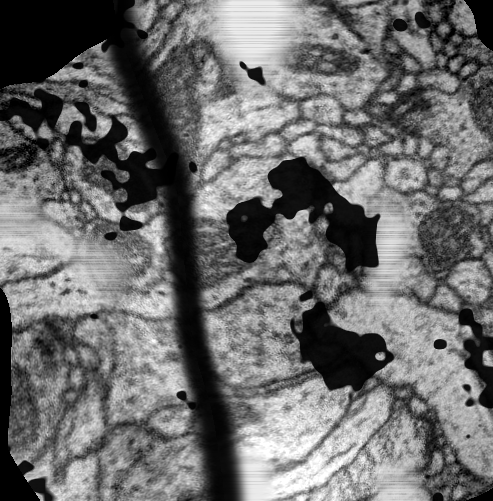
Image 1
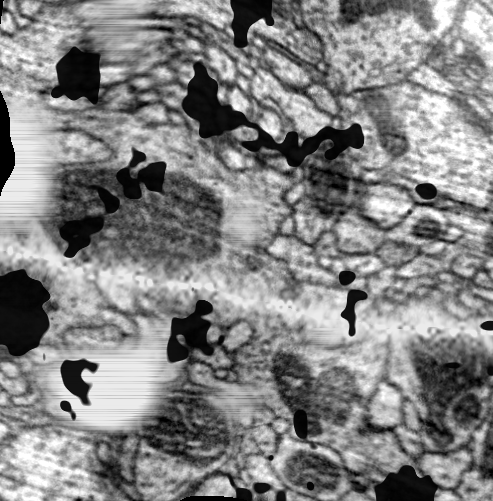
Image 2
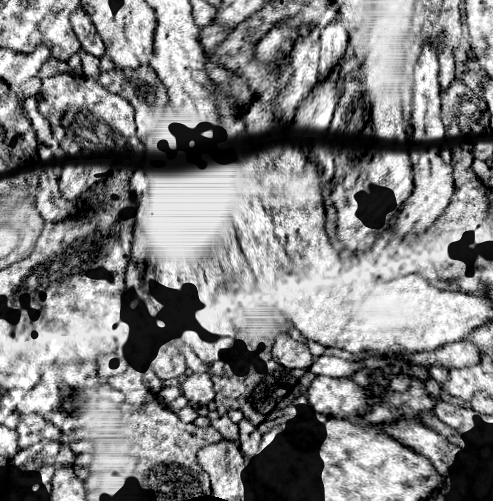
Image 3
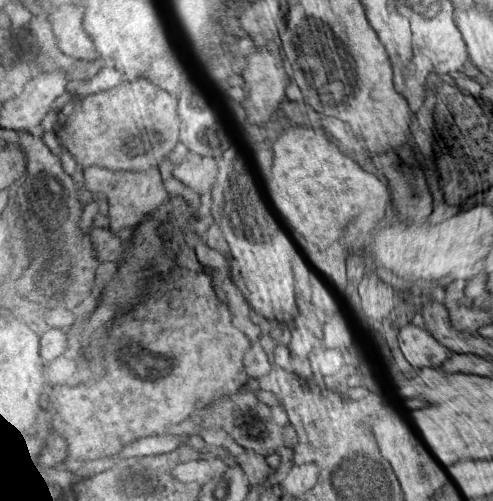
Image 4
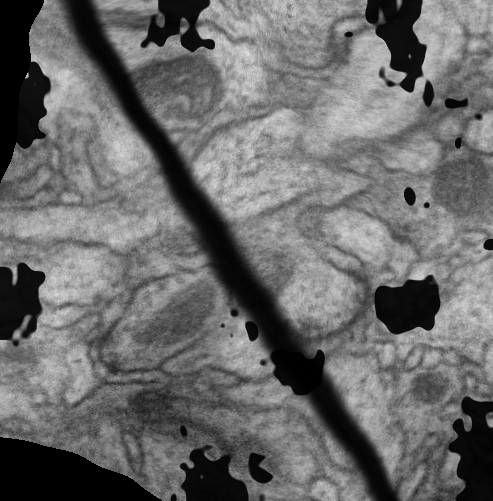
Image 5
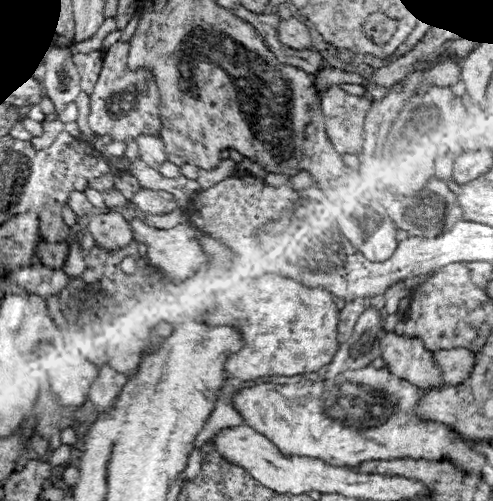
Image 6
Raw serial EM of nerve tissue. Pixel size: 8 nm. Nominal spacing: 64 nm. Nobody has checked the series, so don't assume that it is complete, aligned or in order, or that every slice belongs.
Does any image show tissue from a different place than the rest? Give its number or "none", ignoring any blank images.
2

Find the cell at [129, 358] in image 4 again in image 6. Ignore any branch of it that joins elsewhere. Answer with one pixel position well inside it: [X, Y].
[214, 77]

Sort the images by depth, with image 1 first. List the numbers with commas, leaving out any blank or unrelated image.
1, 6, 3, 5, 4

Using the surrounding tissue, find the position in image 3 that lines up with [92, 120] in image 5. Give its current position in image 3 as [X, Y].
[294, 1]

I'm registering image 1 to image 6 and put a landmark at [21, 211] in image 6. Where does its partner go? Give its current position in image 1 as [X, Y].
[482, 143]

